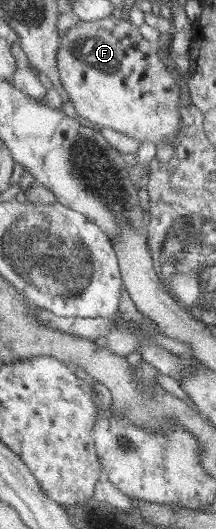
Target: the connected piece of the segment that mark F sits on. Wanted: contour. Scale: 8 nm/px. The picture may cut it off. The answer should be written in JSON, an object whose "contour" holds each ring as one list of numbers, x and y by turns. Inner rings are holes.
{"contour":[[113,17,100,19,95,23,95,31,85,31,85,37,79,33,79,50,75,50,75,37,72,26,63,36,56,58,60,81,77,114,83,112,85,119,91,119,97,127,111,127,141,140,141,143,159,145,166,141,175,145,177,132,182,128,181,89,157,55,155,43,147,41,129,20]]}

